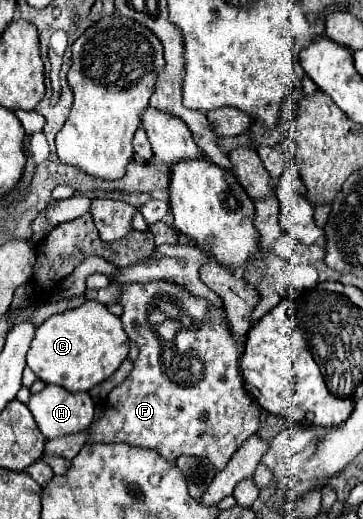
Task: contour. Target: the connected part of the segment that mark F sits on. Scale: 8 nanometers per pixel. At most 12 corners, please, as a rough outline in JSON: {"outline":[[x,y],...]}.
{"outline":[[120,288],[140,348],[88,442],[224,470],[256,434],[222,310]]}

